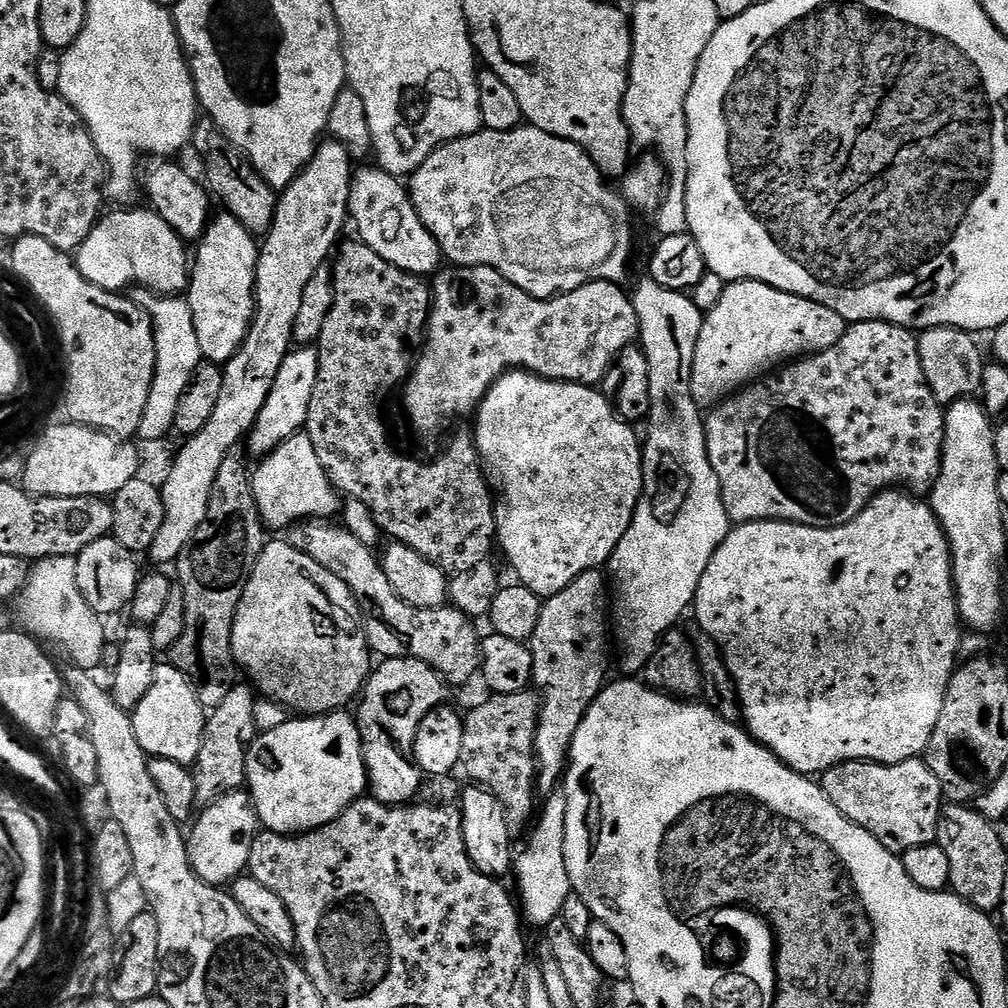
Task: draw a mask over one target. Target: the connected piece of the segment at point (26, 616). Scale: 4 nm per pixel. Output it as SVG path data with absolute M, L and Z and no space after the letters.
M55 556L35 561L28 573L28 581L21 590L14 607L20 615L23 631L47 642L57 644L75 667L85 670L100 668L102 650L106 643L104 637L105 621L90 610L82 590L78 590L76 561L70 556Z

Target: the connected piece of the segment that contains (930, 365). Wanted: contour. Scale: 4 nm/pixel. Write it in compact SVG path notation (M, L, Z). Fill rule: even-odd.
M925 328L919 333L918 358L922 358L922 374L926 374L926 382L942 406L957 404L980 392L986 357L980 353L976 340L973 333L960 328Z

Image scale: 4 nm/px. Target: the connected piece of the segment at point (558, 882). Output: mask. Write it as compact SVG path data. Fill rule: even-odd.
M557 790L547 797L548 800L539 805L538 815L530 833L528 849L517 855L514 860L514 877L520 887L518 904L522 916L534 927L547 929L551 920L560 919L562 906L566 906L566 898L573 895L570 874L566 870L566 798L563 791Z

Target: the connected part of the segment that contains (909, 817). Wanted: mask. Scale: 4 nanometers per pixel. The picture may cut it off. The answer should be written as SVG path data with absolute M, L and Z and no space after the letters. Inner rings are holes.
M923 759L897 764L871 764L868 760L851 760L823 773L824 792L850 822L866 830L893 854L902 854L914 846L936 843L942 793L938 778Z

